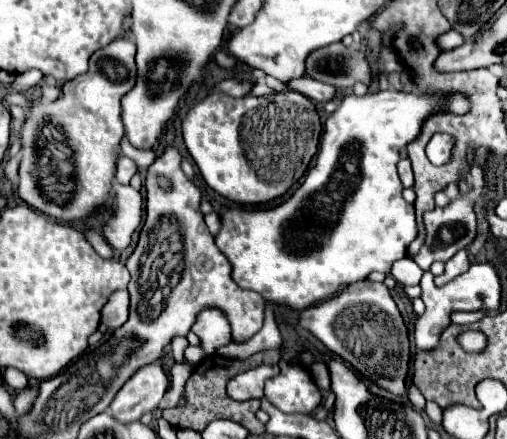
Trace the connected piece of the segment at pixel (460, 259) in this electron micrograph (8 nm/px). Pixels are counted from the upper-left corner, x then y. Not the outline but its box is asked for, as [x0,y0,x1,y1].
[434,250,470,286]

